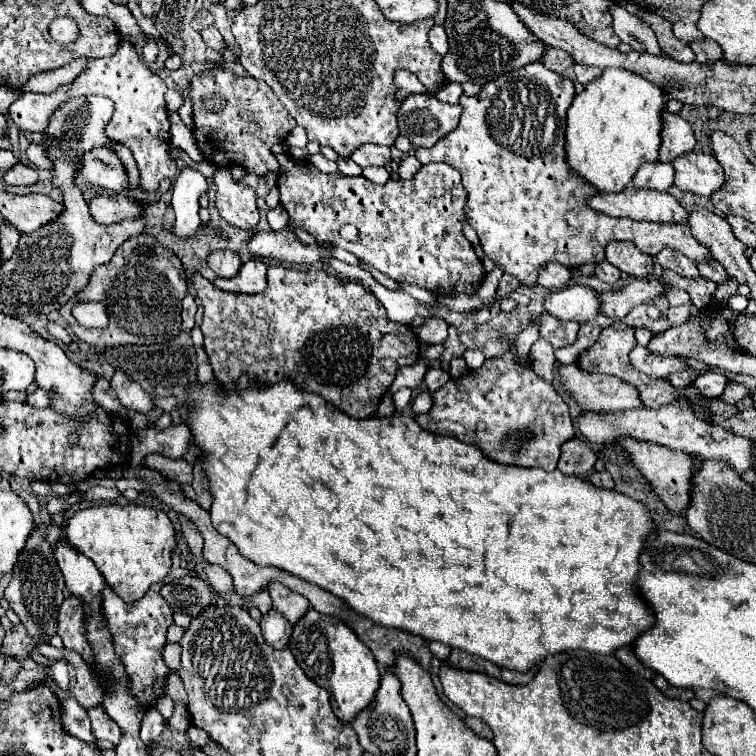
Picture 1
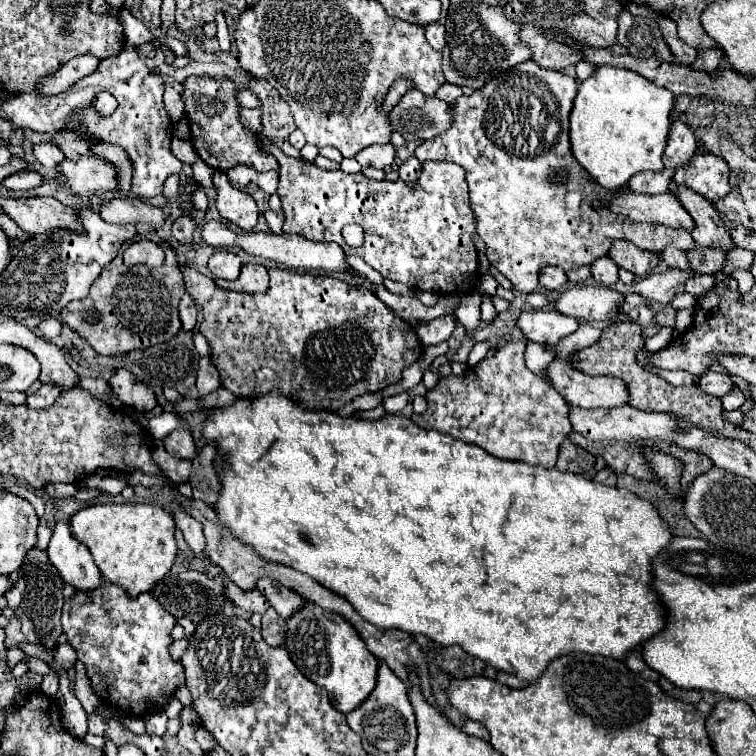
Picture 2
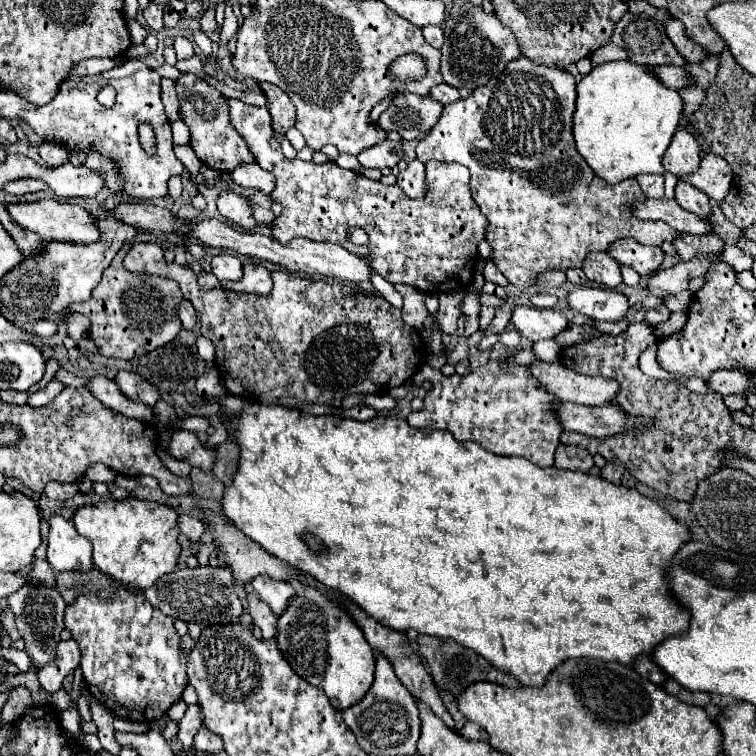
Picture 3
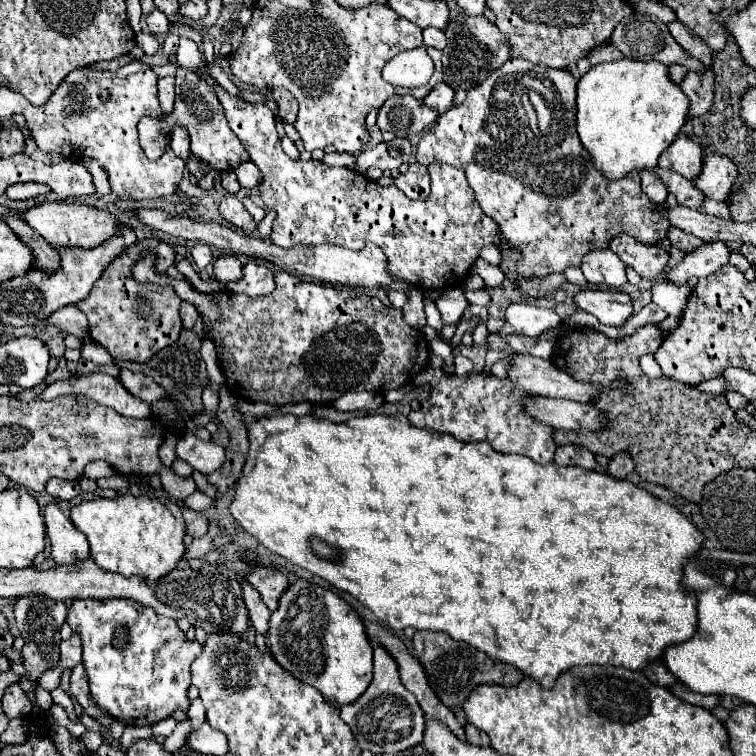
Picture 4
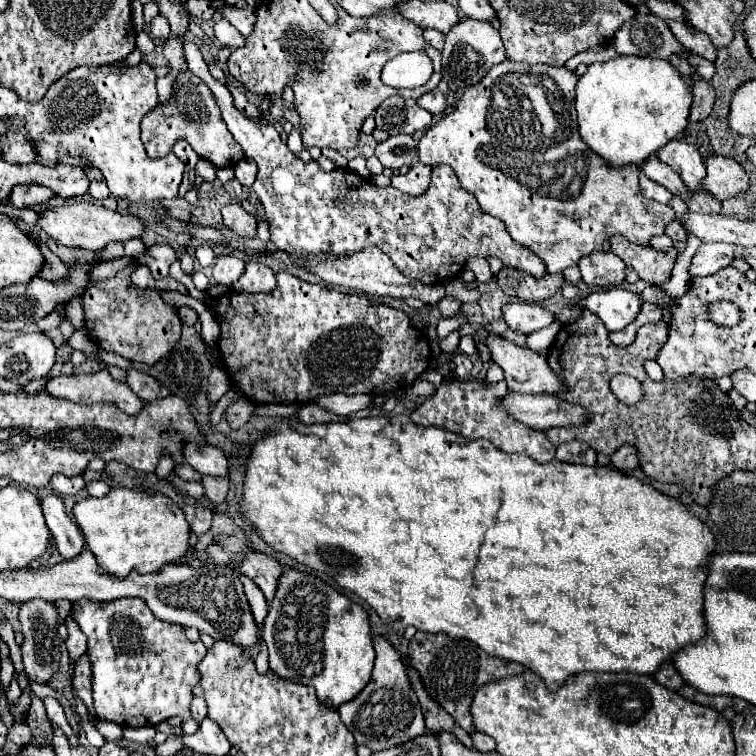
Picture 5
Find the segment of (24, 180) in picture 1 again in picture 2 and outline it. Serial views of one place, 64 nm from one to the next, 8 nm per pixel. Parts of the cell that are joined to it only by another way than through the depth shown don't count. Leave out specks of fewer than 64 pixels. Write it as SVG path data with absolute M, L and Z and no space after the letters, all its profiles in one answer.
M22 170L22 172L16 172L12 176L8 176L4 180L4 186L8 190L32 190L32 188L38 188L42 186L42 176L38 172L28 172L28 170Z

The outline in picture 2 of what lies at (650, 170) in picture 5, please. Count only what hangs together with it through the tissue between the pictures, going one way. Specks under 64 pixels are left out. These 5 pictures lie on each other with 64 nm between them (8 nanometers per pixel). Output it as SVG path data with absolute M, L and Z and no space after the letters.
M678 186L676 198L680 200L680 204L690 212L690 216L696 222L696 228L692 232L692 238L700 244L700 246L714 246L720 244L720 248L724 252L728 252L730 248L734 248L732 238L726 232L724 222L720 220L718 212L712 208L712 204L700 196L698 192Z

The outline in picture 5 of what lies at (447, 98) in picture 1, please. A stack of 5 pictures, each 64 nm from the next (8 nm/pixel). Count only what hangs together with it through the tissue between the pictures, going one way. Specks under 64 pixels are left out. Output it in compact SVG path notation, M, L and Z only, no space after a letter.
M432 90L432 92L424 94L424 96L420 96L416 102L424 110L428 110L430 114L434 114L434 116L438 116L438 114L442 114L446 110L446 96L440 90Z

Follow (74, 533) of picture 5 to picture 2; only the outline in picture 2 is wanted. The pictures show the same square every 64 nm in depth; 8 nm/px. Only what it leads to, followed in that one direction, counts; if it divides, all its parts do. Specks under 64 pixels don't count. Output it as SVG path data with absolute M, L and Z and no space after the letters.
M56 522L46 552L52 566L74 588L94 590L100 586L100 570L96 568L88 546L80 540L74 540L68 522Z

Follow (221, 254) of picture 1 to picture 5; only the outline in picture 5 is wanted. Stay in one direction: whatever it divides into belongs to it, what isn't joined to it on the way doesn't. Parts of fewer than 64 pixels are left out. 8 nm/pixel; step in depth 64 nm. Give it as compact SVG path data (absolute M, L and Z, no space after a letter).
M220 256L212 266L212 278L224 286L232 286L242 272L244 272L244 262L234 260L232 256Z

